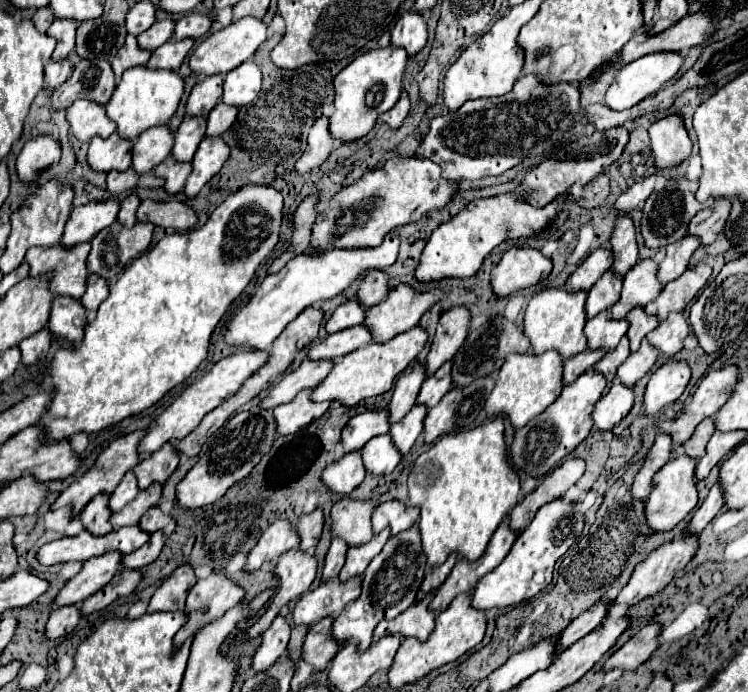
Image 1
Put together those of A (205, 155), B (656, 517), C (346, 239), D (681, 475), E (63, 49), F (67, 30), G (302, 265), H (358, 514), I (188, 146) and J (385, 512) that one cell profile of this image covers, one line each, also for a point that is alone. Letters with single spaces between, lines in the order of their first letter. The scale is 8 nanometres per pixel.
A
B D
C
E F
G
H
I
J

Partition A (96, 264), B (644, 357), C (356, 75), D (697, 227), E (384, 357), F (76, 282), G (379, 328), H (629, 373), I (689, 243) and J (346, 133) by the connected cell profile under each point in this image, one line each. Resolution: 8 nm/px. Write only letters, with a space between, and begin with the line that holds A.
A
B H
C J
D
E
F
G
I

